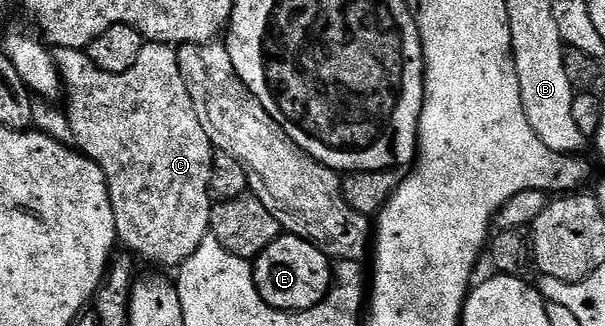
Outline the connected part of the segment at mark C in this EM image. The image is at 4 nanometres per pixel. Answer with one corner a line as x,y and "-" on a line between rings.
158,43
144,44
141,55
137,55
137,63
129,67
129,71
124,73
110,73
101,71
89,60
86,52
81,49
55,49
53,56
55,65
59,69
59,80
61,82
62,92
67,93
67,107
65,114
69,127
73,131
73,139
80,153
86,155
101,171
107,180
109,187
109,199
113,203
113,219
117,223
117,235
119,236
118,244
123,245
136,258
144,257
147,261
152,261
155,265
172,265
178,267
201,247
201,243
209,236
211,227
211,206
213,198
211,196
211,166
213,164
213,146
209,135
201,127
197,119
197,111
193,111
193,99
189,99
189,91
185,87
185,79
181,79
181,67
179,66
179,54
172,46
161,45

